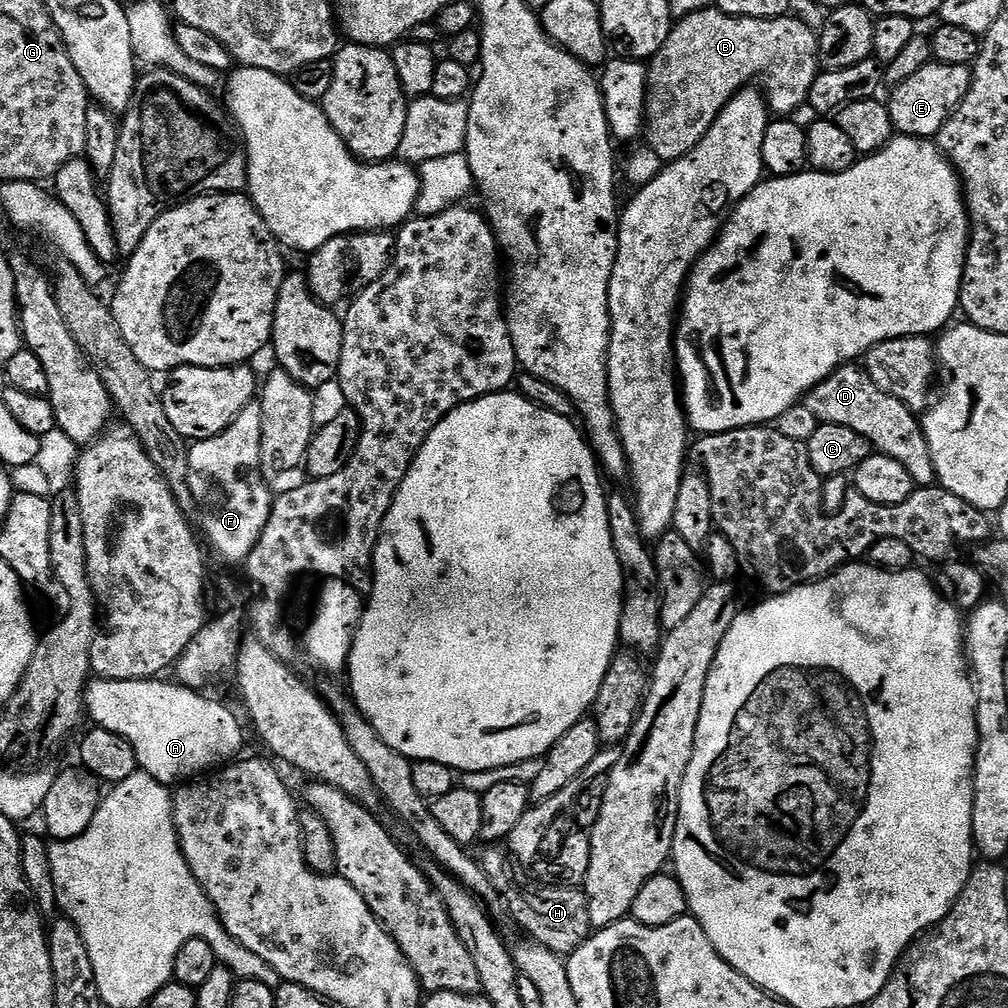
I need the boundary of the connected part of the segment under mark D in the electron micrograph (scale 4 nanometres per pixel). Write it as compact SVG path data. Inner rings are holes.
M845 366L832 372L822 383L808 391L803 404L808 407L810 414L814 414L817 422L850 426L850 430L869 440L879 455L894 458L894 462L902 462L918 486L935 485L936 471L930 458L930 448L924 443L924 430L917 413L873 384L867 371L857 368Z

